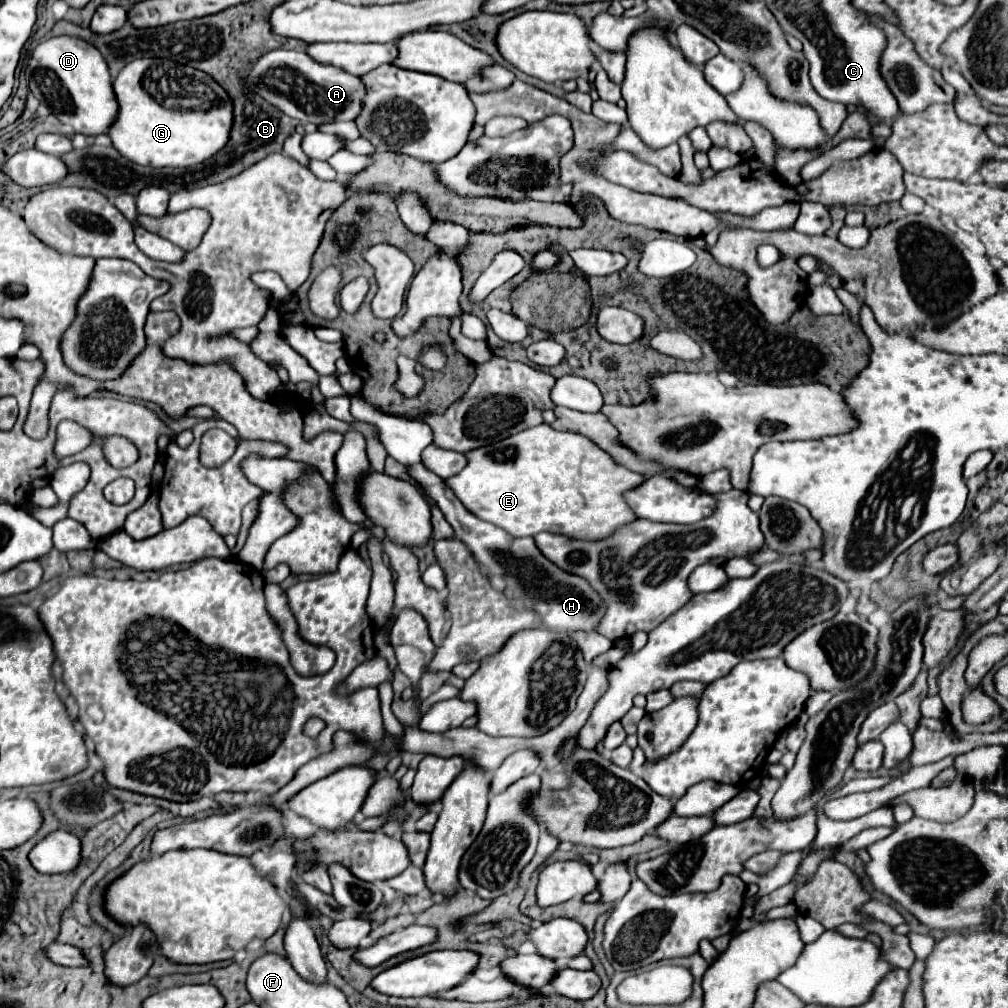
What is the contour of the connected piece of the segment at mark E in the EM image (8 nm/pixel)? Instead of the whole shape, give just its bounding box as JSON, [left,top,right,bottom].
[443,424,643,540]

